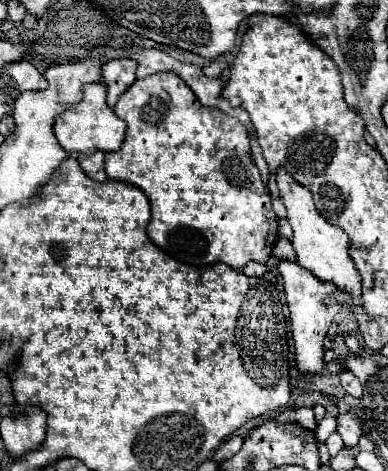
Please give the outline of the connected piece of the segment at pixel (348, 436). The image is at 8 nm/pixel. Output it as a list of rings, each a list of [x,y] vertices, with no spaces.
[[[344,413],[344,415],[336,415],[338,419],[338,433],[342,435],[344,445],[358,445],[360,437],[362,437],[362,429],[360,423],[356,419],[354,413]]]

